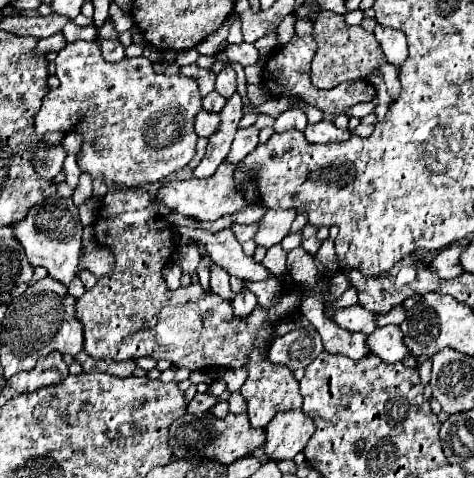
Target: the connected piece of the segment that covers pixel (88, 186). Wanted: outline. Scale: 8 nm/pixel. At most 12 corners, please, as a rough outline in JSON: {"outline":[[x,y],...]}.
{"outline":[[88,173],[80,175],[72,199],[76,207],[93,195],[93,180]]}

